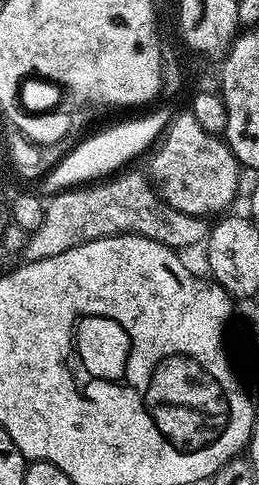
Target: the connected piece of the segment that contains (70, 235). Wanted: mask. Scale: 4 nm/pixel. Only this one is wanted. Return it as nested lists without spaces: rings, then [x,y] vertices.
[[[127,172],[52,196],[46,202],[41,227],[37,227],[37,231],[27,238],[27,246],[21,254],[22,260],[49,259],[53,255],[61,255],[61,251],[81,247],[102,237],[120,237],[123,233],[135,233],[145,239],[153,239],[176,251],[207,240],[209,225],[206,220],[178,213],[164,203],[144,174],[142,177],[139,173]]]

